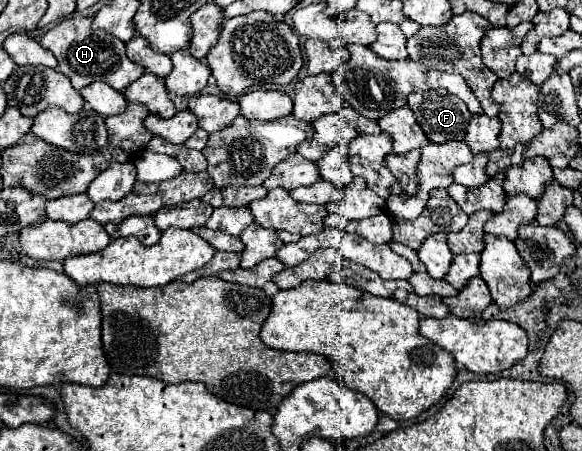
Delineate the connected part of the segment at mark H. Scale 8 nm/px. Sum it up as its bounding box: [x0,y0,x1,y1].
[41,17,141,91]

